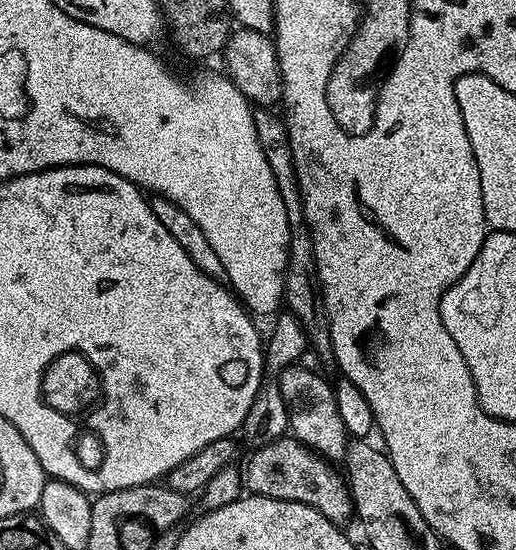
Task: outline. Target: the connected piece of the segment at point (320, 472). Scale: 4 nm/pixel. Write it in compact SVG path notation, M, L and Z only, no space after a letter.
M294 437L275 439L272 443L264 443L256 446L252 451L255 452L252 453L247 467L245 466L245 487L250 494L309 505L313 509L317 509L317 513L329 517L329 521L340 525L346 524L345 521L347 518L352 518L353 504L351 493L347 490L344 476L340 472L338 475L334 471L336 468L330 462L319 454L314 453L314 451L299 442L299 440Z

